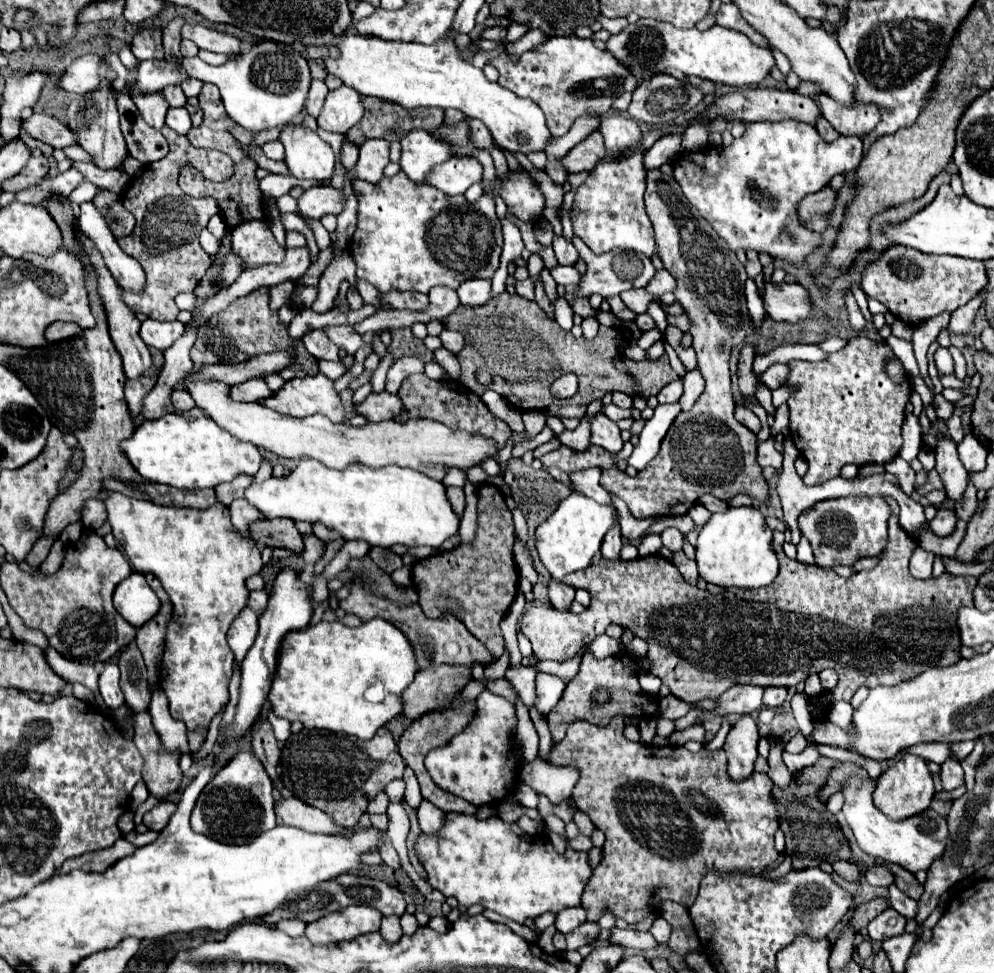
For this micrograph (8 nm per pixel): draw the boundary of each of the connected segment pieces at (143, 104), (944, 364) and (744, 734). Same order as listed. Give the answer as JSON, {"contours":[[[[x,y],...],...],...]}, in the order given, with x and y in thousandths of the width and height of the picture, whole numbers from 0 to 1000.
{"contours":[[[[161,95],[141,97],[141,99],[135,101],[135,107],[139,109],[147,127],[151,127],[157,134],[161,134],[165,129],[165,119],[167,119],[169,107],[165,107],[165,101],[161,99]]],[[[944,358],[940,362],[940,372],[942,372],[942,378],[946,384],[958,384],[960,374],[958,374],[958,366],[956,366],[954,358]]],[[[748,736],[736,750],[728,763],[728,771],[732,775],[732,795],[738,804],[753,800],[759,793],[759,781],[763,779],[763,744],[755,736]]]]}

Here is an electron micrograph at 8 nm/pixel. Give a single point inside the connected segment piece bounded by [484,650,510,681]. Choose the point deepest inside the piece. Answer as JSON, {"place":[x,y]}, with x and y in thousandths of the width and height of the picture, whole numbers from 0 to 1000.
{"place":[499,689]}

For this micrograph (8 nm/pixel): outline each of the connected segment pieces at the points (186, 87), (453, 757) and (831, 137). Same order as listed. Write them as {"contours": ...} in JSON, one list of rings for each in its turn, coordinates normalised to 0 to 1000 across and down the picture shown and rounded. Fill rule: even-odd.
{"contours":[[[[192,79],[182,86],[184,95],[188,101],[199,100],[203,88],[204,85],[201,82]]],[[[487,709],[479,717],[479,726],[477,740],[473,740],[473,744],[449,767],[433,771],[427,787],[445,812],[463,818],[477,828],[487,828],[503,824],[511,816],[515,802],[521,800],[523,783],[517,769],[517,750],[521,746],[521,738],[515,721],[511,721],[507,715],[495,713],[493,709]]],[[[825,121],[825,123],[821,125],[821,134],[823,134],[825,142],[831,144],[831,146],[839,146],[839,144],[845,140],[845,138],[841,136],[841,132],[837,132],[837,127],[833,127],[833,123],[829,123],[829,121]]]]}

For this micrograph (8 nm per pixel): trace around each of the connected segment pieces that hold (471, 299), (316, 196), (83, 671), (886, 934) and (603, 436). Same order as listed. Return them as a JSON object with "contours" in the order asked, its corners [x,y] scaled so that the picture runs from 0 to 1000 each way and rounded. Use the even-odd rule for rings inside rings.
{"contours":[[[[469,288],[459,298],[463,312],[467,314],[485,314],[493,308],[493,288]]],[[[316,191],[306,195],[300,205],[301,219],[308,224],[322,226],[326,220],[340,220],[346,214],[342,195],[332,191]]],[[[46,666],[44,668],[44,676],[48,678],[48,684],[58,695],[64,695],[64,699],[80,701],[80,703],[89,705],[93,711],[99,711],[99,691],[95,689],[95,684],[87,684],[87,682],[76,682],[76,680],[64,678],[54,666]]],[[[891,933],[887,939],[883,939],[875,950],[873,950],[873,960],[877,966],[887,968],[889,964],[897,964],[909,958],[911,943],[901,937],[899,933]]],[[[602,425],[596,432],[596,456],[612,462],[614,467],[620,467],[622,462],[626,462],[628,454],[624,450],[622,438],[608,425]]]]}

